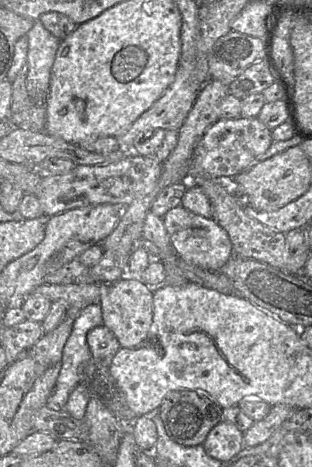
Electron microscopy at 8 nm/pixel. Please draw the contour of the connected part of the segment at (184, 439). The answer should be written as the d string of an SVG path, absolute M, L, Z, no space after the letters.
M188 389L169 392L158 408L166 432L178 444L184 446L201 445L210 430L223 421L223 408L208 395Z

